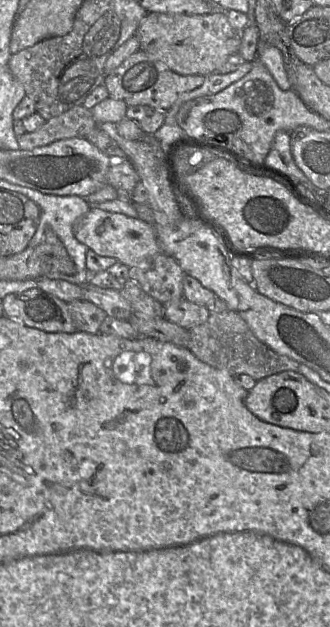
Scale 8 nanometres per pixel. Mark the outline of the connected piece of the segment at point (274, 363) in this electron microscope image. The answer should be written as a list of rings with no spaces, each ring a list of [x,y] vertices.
[[[229,309],[223,313],[211,314],[206,322],[188,331],[188,349],[196,358],[216,369],[227,371],[232,376],[245,374],[260,381],[283,371],[297,372],[299,369],[300,363],[276,353],[258,340],[241,316]]]

